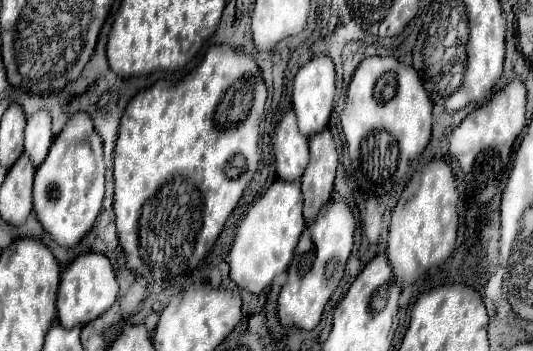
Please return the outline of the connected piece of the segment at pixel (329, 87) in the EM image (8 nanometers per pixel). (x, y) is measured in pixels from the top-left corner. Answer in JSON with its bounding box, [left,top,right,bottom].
[292,55,336,137]

